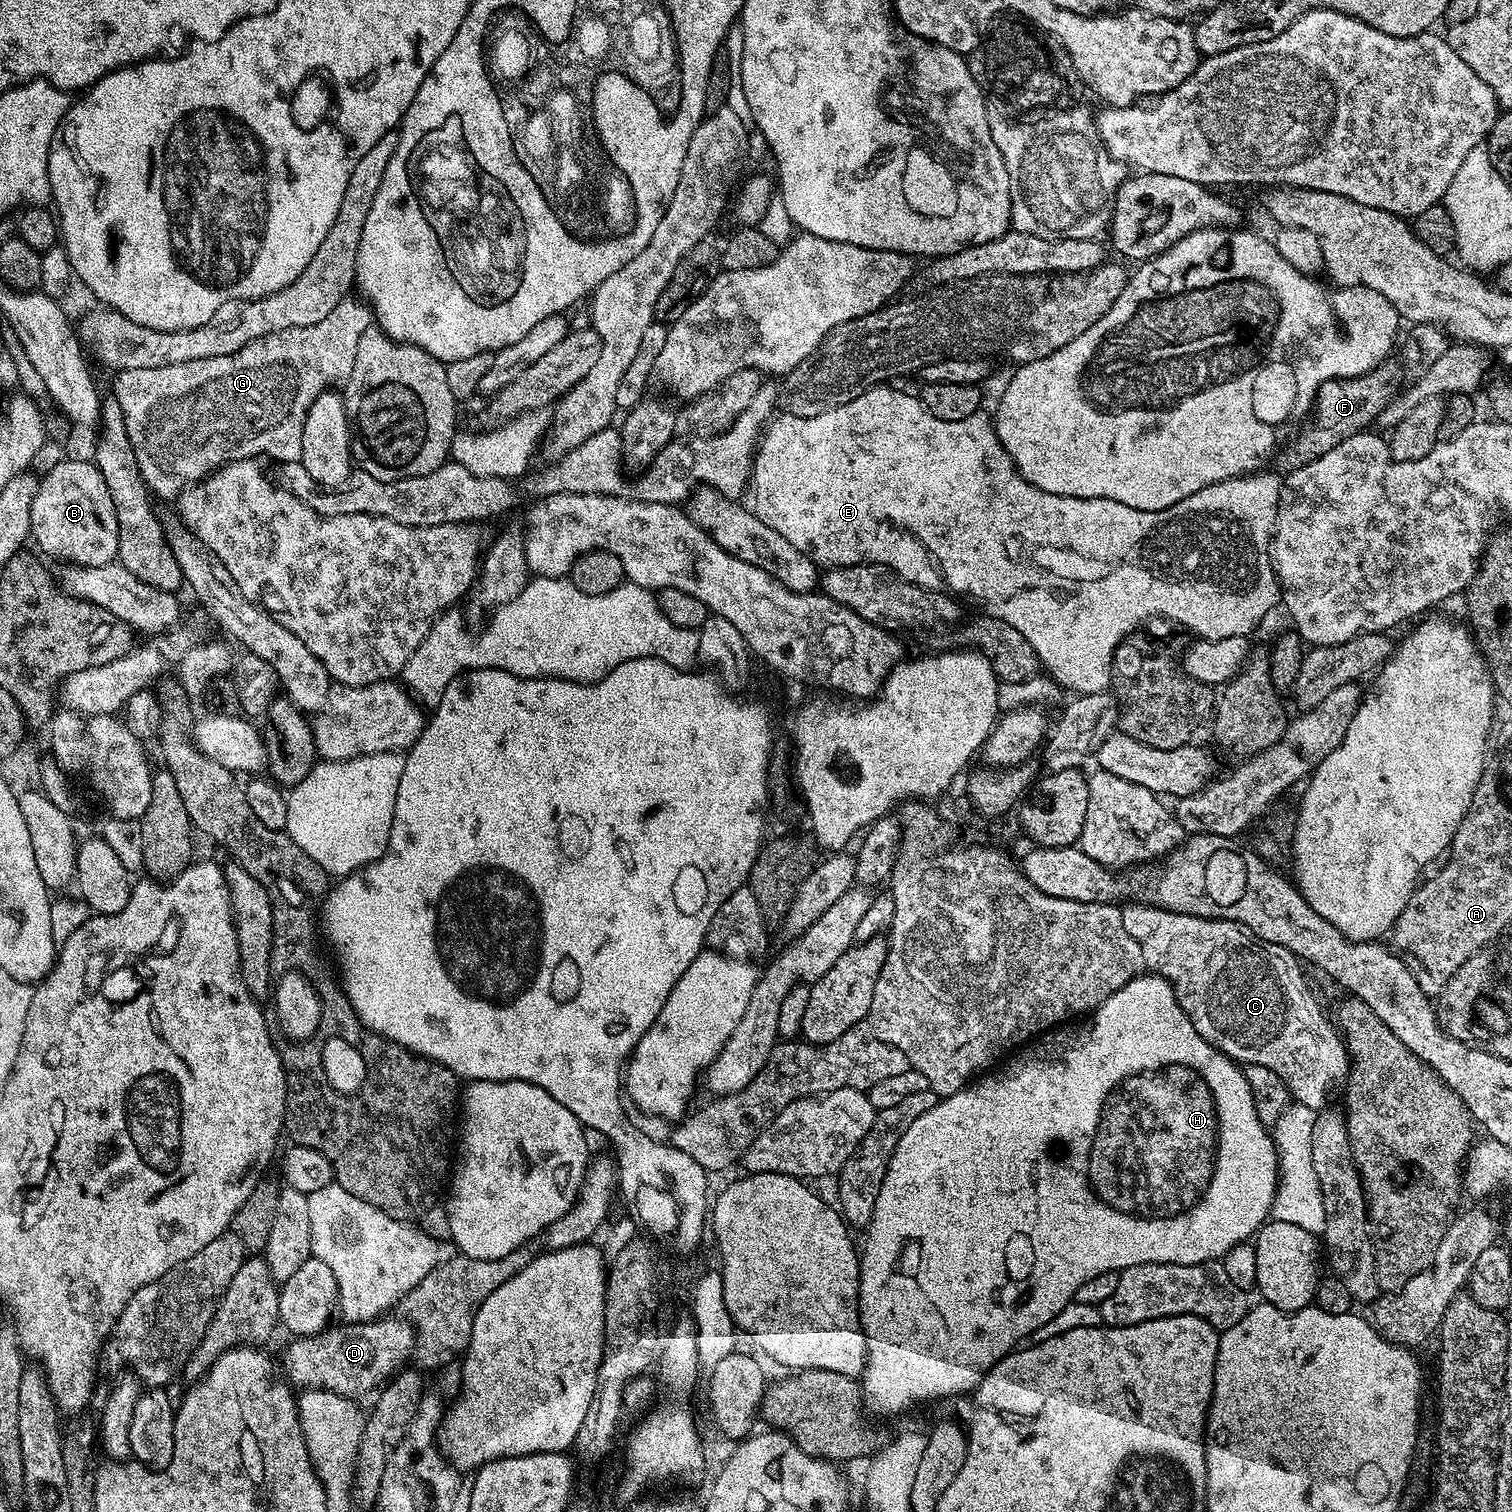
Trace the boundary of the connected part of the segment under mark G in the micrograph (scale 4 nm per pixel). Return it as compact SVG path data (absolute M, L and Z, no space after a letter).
M346 298L342 302L338 302L338 306L334 306L334 310L330 314L326 314L326 318L322 318L322 322L314 322L314 326L294 326L290 330L278 330L278 334L266 334L262 338L254 338L254 342L246 342L246 346L242 346L242 350L238 350L234 354L226 354L222 358L198 358L198 362L178 362L178 366L158 366L158 370L126 370L125 372L116 372L114 376L116 381L112 384L110 396L111 399L118 402L118 406L122 406L122 418L126 418L126 434L134 446L134 458L138 458L140 473L148 484L148 491L152 493L153 497L160 499L161 496L164 500L175 501L189 484L201 483L207 476L211 476L212 473L217 472L217 470L224 467L225 464L232 464L236 460L255 460L257 458L265 458L264 456L269 456L270 459L276 460L275 462L279 462L280 464L289 464L295 460L300 460L302 458L302 426L306 426L306 414L310 410L310 406L323 392L335 389L347 381L350 370L354 370L354 357L356 351L358 351L358 338L362 338L362 334L366 334L366 330L374 320L374 313L371 307L369 307L363 299L352 299L353 298Z

